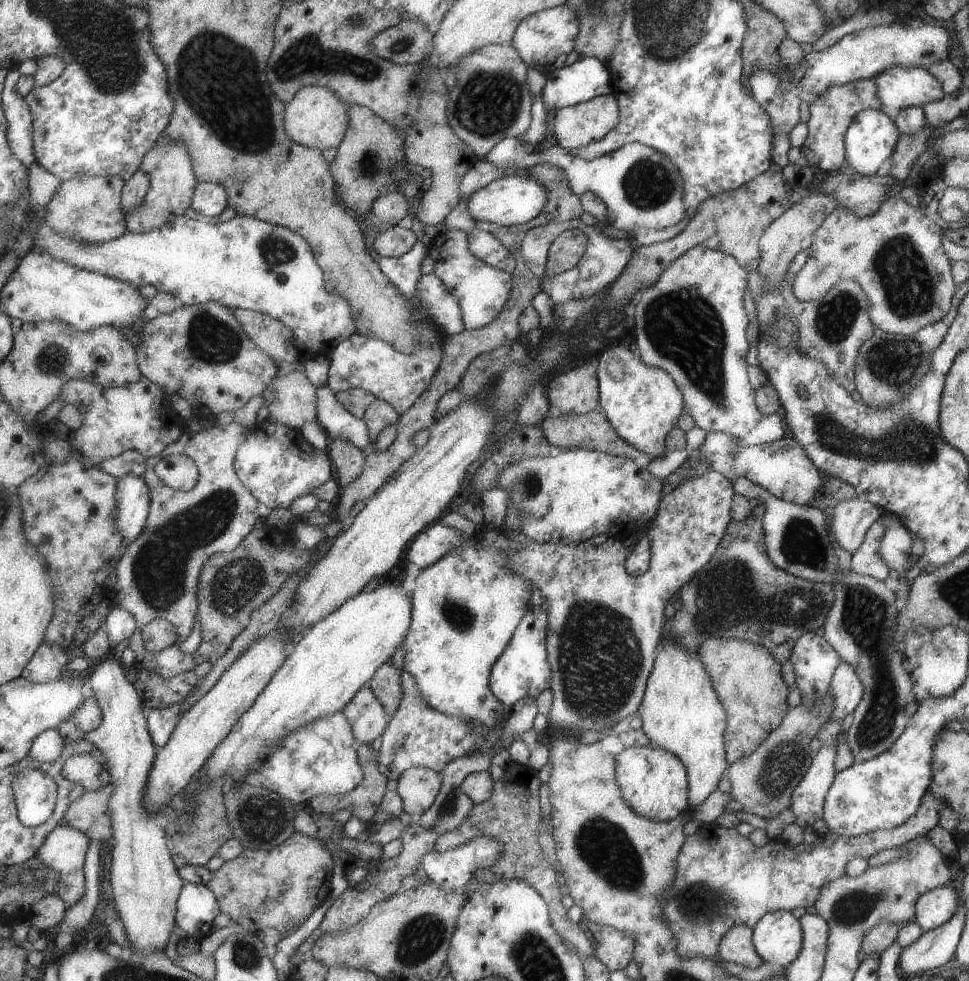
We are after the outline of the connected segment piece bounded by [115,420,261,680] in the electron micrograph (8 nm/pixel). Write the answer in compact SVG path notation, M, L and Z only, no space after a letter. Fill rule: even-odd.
M213 420L210 429L195 434L183 432L162 453L146 458L142 476L150 490L150 508L143 530L133 541L123 545L122 556L116 566L115 605L123 606L136 620L127 644L132 650L133 666L158 674L163 680L193 671L197 663L192 653L183 648L183 640L191 636L198 606L195 584L203 563L213 553L233 550L261 523L258 500L238 479L233 467L236 451L248 435L248 428L242 424L221 424ZM174 453L195 456L198 479L189 490L172 489L163 484L154 471L155 463L162 456ZM151 619L170 622L180 631L181 638L166 646L163 652L151 652L142 643L141 637L141 629Z

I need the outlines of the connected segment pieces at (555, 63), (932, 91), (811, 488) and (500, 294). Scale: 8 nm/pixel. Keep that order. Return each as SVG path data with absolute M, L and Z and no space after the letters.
M561 4L526 16L518 24L509 43L522 57L527 68L532 68L543 76L547 76L556 68L563 66L565 56L574 50L577 34L578 17L572 9L567 8L567 5Z
M895 65L873 79L876 80L876 93L881 104L889 106L889 108L897 108L897 110L905 107L922 107L931 101L941 100L945 95L939 80L924 68Z
M709 431L698 449L702 459L708 464L708 470L720 472L731 484L735 477L744 476L768 490L773 496L796 505L811 503L813 494L823 484L814 461L806 455L801 445L789 436L773 443L747 445L737 444L736 437L731 434Z
M448 229L430 240L426 254L434 260L432 273L443 281L461 306L465 329L474 331L491 323L505 307L512 290L511 275L479 261L467 248L467 243L467 235L463 231Z

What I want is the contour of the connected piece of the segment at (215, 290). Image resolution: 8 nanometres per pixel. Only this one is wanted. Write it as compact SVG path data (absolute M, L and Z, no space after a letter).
M181 215L153 231L126 232L110 243L99 244L77 242L75 238L63 236L51 229L46 219L38 223L33 249L42 248L55 258L125 281L137 288L141 285L154 286L158 292L169 293L178 298L183 305L213 301L229 309L267 313L291 329L300 343L300 348L309 348L311 352L328 356L339 341L357 332L357 325L347 301L338 294L327 292L322 268L319 268L314 259L308 242L299 234L291 232L291 229L259 220L257 217L235 215L227 222L220 223L200 217L189 219Z

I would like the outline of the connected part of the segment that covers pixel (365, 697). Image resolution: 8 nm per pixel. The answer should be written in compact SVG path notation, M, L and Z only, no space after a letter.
M367 685L358 690L341 712L350 721L357 744L371 743L375 737L381 736L388 723L385 718L386 709Z

